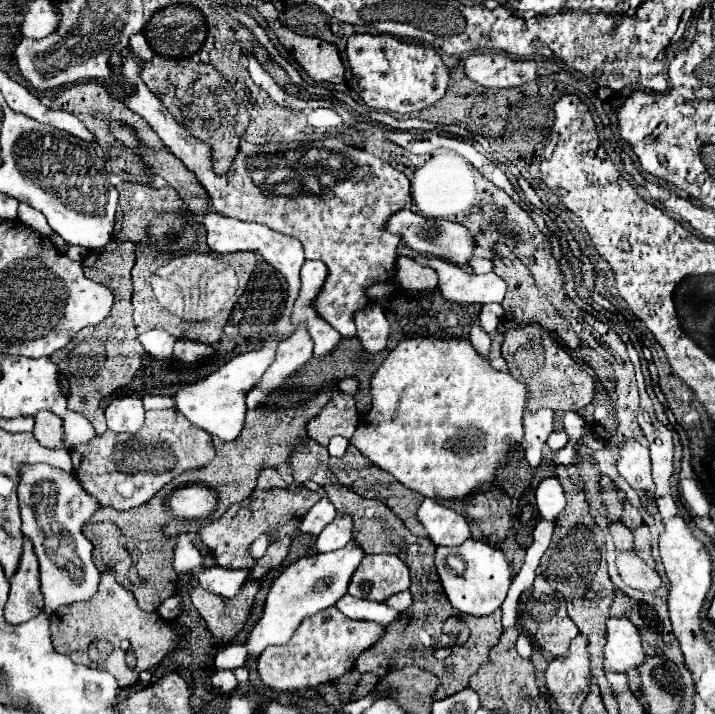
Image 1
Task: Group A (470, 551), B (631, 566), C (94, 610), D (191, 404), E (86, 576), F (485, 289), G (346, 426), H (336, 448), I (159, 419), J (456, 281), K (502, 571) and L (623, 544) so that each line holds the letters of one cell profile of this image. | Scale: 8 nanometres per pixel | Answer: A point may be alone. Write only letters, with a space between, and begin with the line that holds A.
A K
B
C
D
E
F J
G
H
I
L

